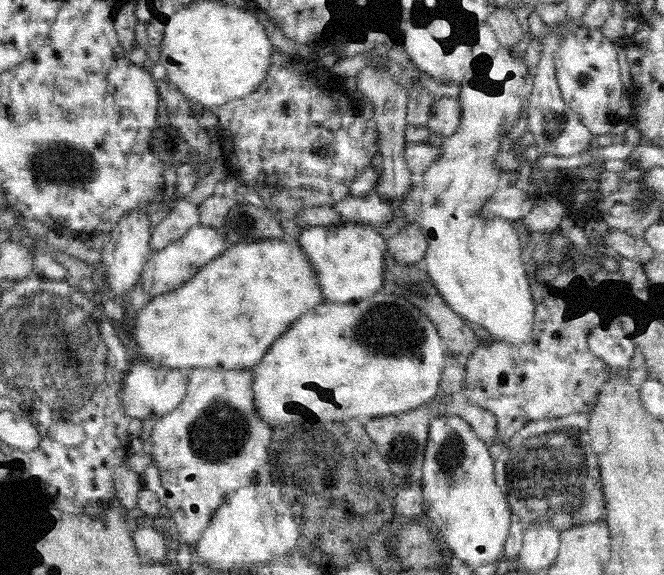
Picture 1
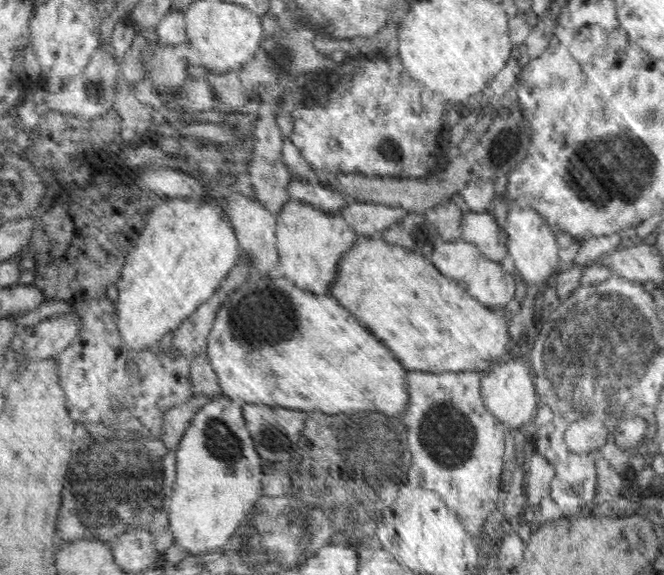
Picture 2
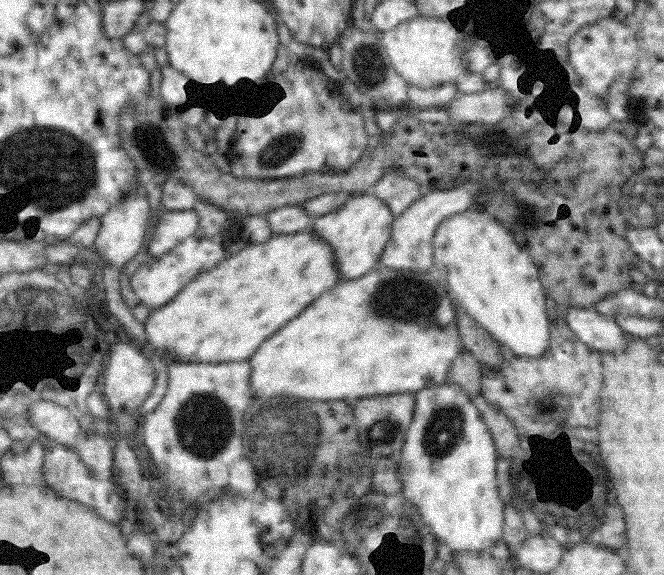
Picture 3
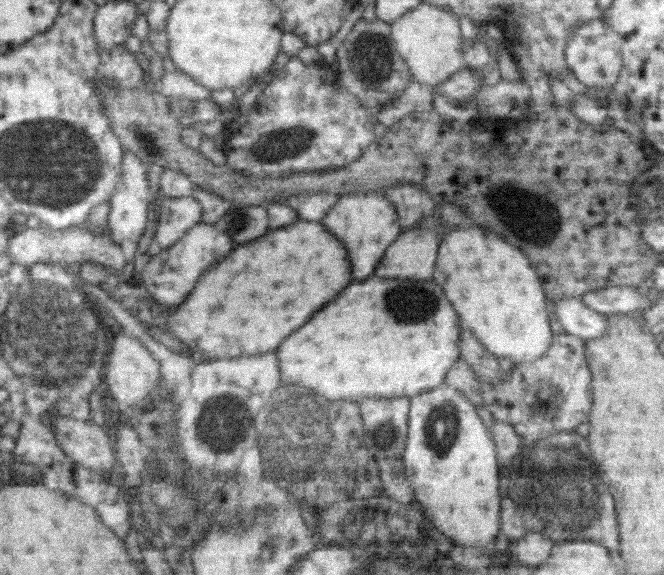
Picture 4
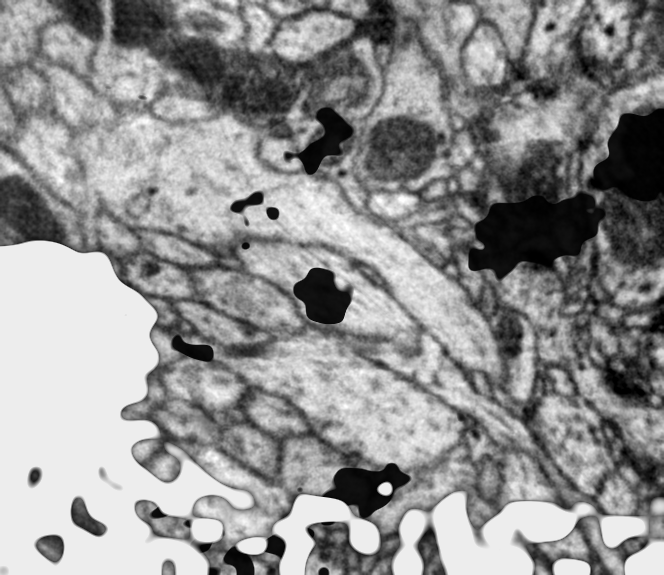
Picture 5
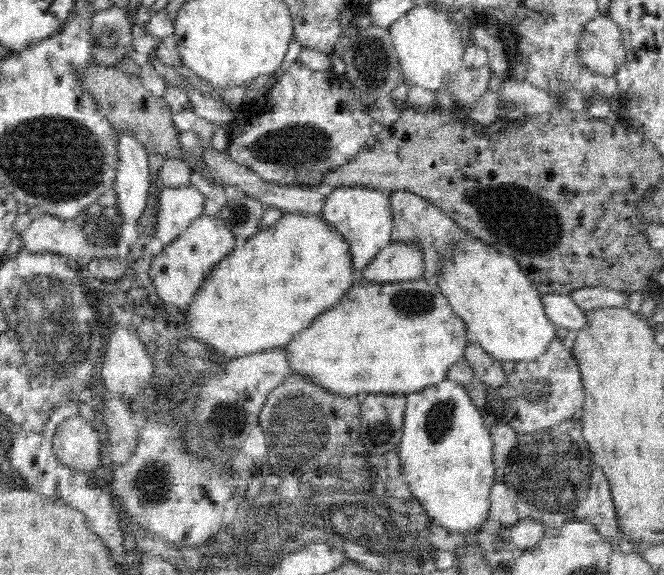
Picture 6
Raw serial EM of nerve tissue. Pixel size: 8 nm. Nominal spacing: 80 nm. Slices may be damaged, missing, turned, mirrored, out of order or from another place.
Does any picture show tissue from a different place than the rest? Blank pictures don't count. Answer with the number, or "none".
5

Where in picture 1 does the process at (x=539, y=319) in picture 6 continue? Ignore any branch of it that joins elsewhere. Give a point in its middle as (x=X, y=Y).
(x=475, y=264)

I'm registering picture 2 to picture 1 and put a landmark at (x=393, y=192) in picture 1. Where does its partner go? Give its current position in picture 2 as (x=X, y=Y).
(x=269, y=171)

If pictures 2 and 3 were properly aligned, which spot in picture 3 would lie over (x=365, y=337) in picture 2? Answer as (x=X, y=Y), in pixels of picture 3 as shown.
(x=285, y=331)

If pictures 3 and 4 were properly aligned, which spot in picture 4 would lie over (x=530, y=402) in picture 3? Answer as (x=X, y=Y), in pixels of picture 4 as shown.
(x=523, y=400)

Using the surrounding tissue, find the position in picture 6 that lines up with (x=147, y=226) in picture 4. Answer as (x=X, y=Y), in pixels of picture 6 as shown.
(x=149, y=221)

